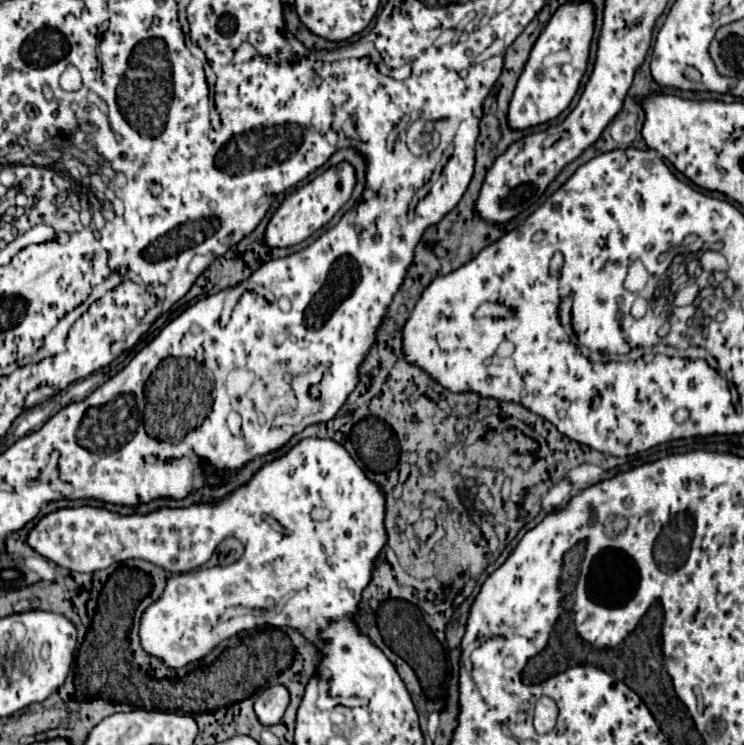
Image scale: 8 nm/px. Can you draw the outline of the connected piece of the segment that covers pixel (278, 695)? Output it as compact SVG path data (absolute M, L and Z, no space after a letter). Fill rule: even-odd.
M276 684L258 694L258 698L254 702L254 710L256 710L260 722L270 726L270 724L278 724L282 720L288 704L290 704L288 688L284 688L282 684Z

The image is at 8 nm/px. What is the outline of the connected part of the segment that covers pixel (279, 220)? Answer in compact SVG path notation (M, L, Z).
M340 162L336 166L330 166L324 174L316 176L306 186L292 192L276 210L272 216L268 228L266 228L266 244L268 246L294 246L312 236L316 230L320 230L326 222L332 220L332 216L346 204L346 200L352 196L352 190L356 186L356 170L350 162Z

